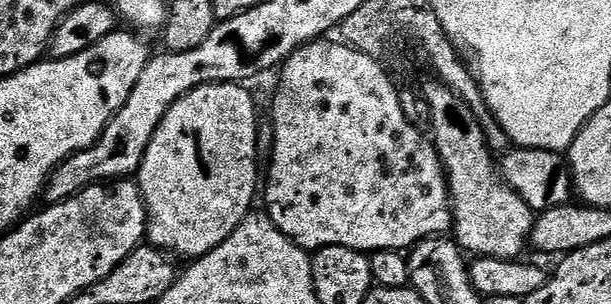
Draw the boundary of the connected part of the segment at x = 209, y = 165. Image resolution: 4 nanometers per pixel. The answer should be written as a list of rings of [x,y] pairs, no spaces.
[[[243,83],[238,84],[204,84],[200,88],[190,90],[162,118],[158,130],[154,130],[154,138],[150,138],[150,146],[146,146],[146,154],[140,163],[138,183],[140,193],[144,199],[144,208],[148,212],[148,227],[146,229],[146,240],[151,247],[167,252],[173,257],[188,256],[187,258],[199,258],[214,250],[248,217],[253,211],[252,199],[257,199],[258,184],[256,188],[256,100],[247,92]]]

